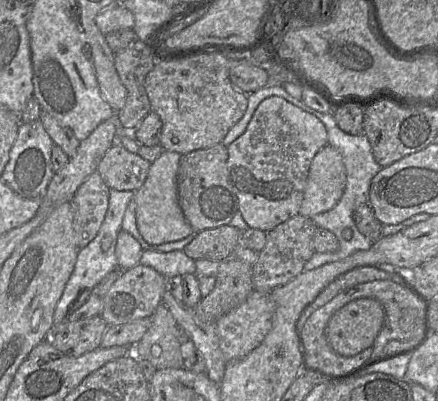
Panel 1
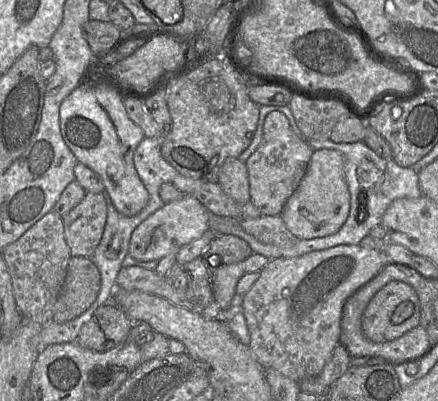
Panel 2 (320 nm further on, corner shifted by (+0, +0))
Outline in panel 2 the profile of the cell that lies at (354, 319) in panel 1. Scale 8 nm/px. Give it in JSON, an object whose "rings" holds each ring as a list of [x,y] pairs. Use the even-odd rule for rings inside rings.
{"rings":[[[390,281],[368,303],[362,317],[362,331],[376,343],[392,341],[420,325],[420,315],[420,300],[415,289],[402,281]]]}

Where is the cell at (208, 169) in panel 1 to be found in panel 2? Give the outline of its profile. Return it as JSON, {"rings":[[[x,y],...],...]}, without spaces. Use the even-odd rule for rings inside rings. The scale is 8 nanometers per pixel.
{"rings":[[[238,158],[225,160],[217,184],[236,202],[243,205],[250,201],[248,170],[246,164]]]}

